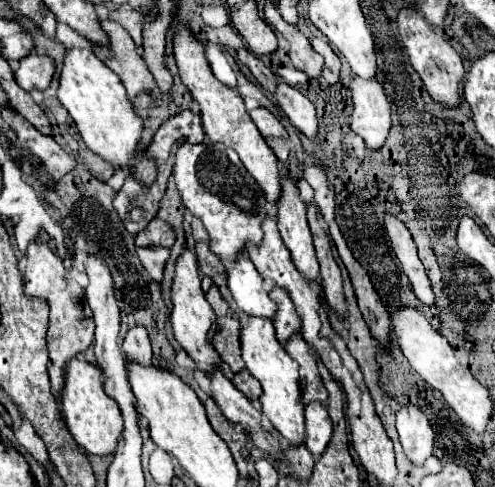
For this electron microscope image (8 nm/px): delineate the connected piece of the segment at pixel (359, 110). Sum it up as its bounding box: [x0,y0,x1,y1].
[349,76,391,150]

